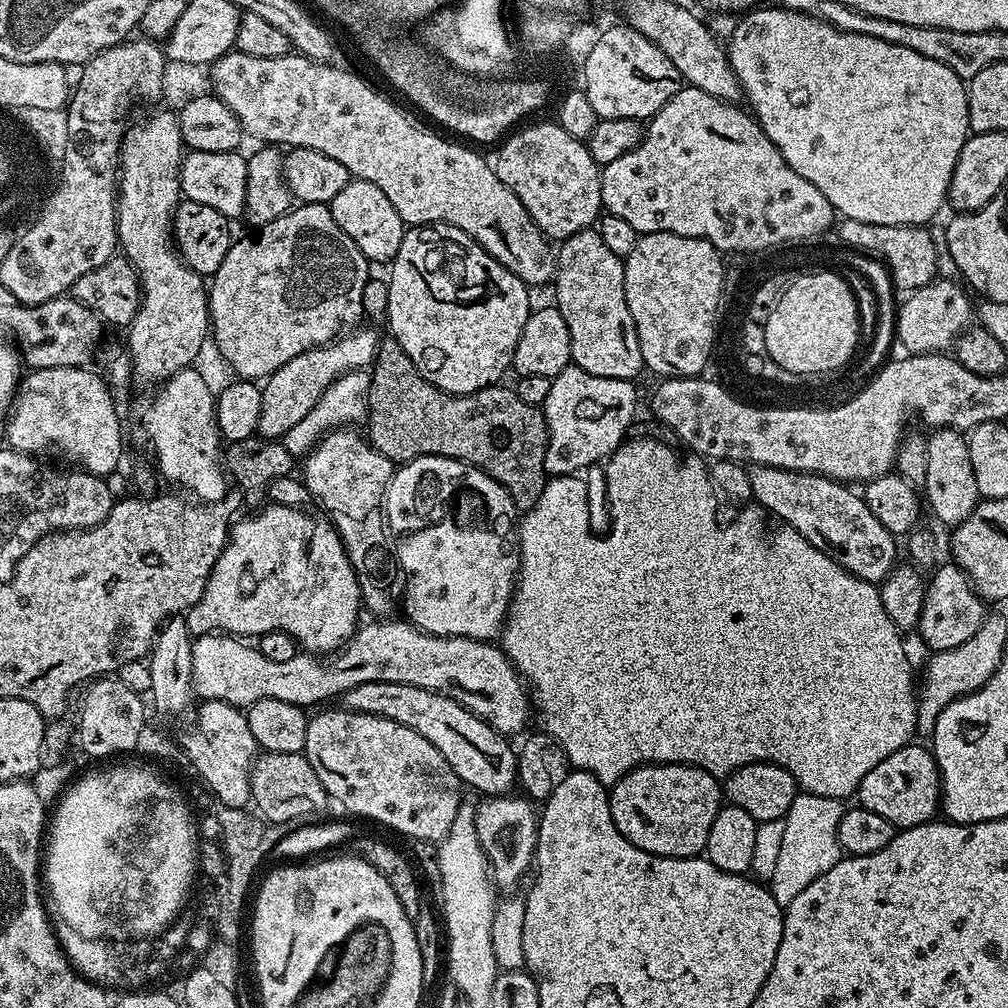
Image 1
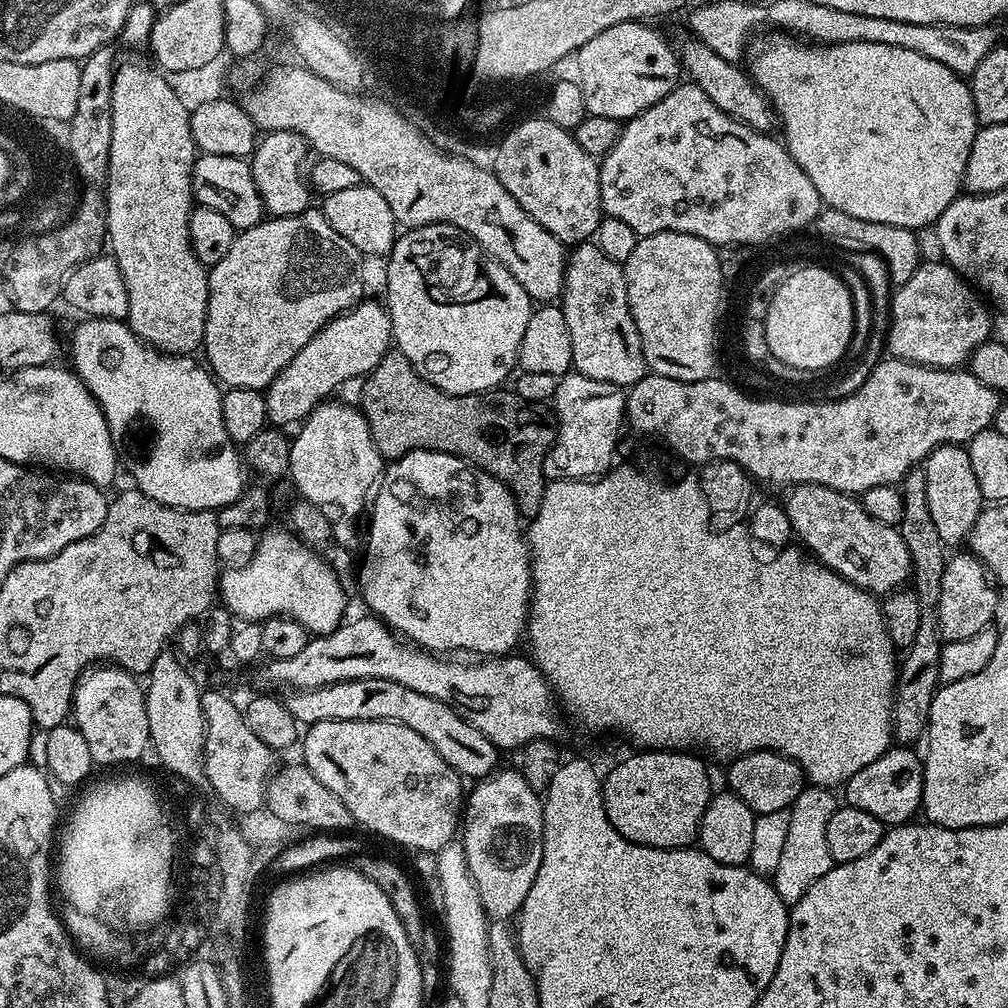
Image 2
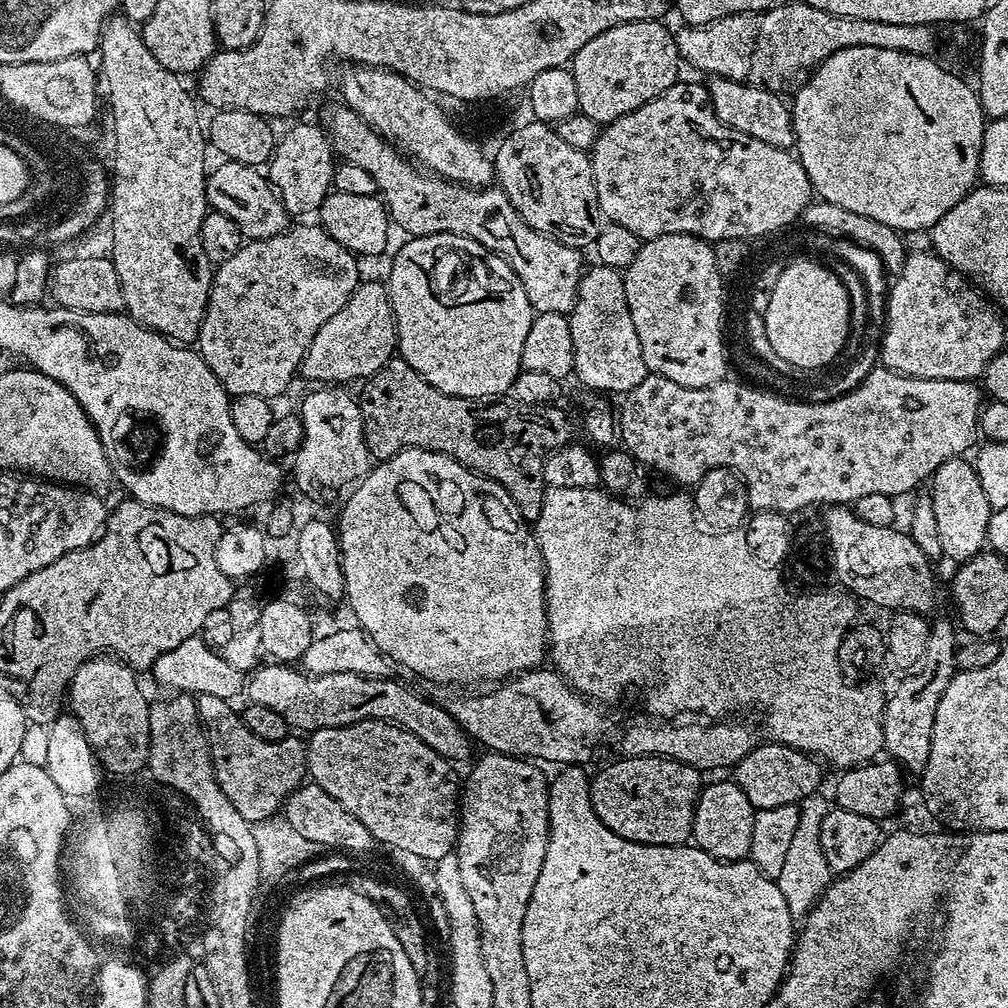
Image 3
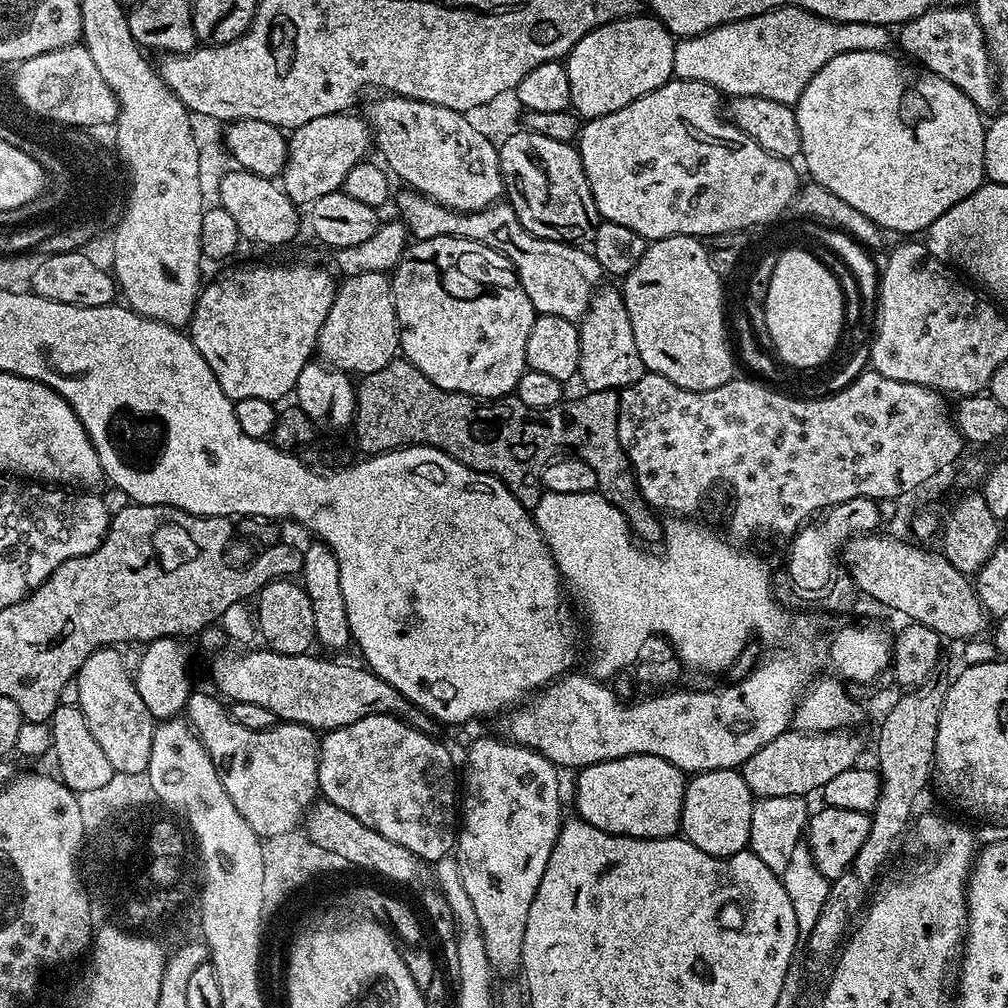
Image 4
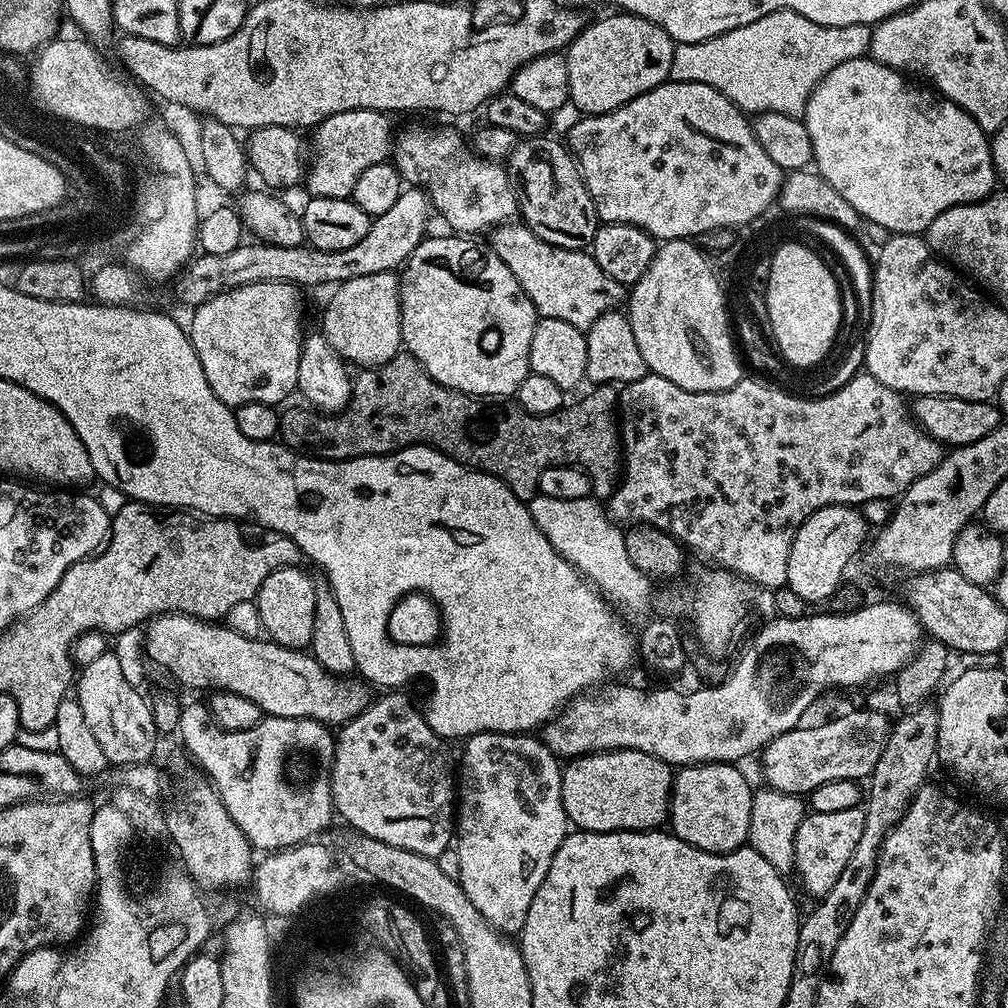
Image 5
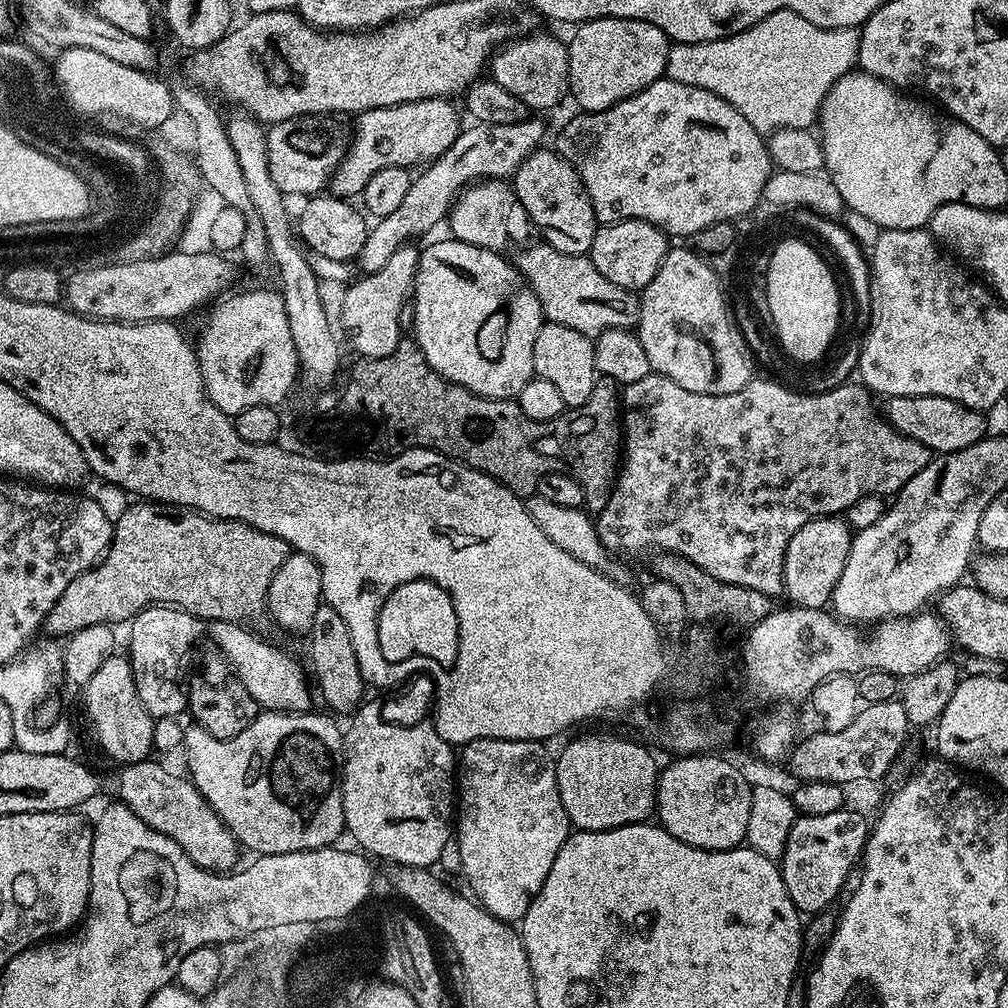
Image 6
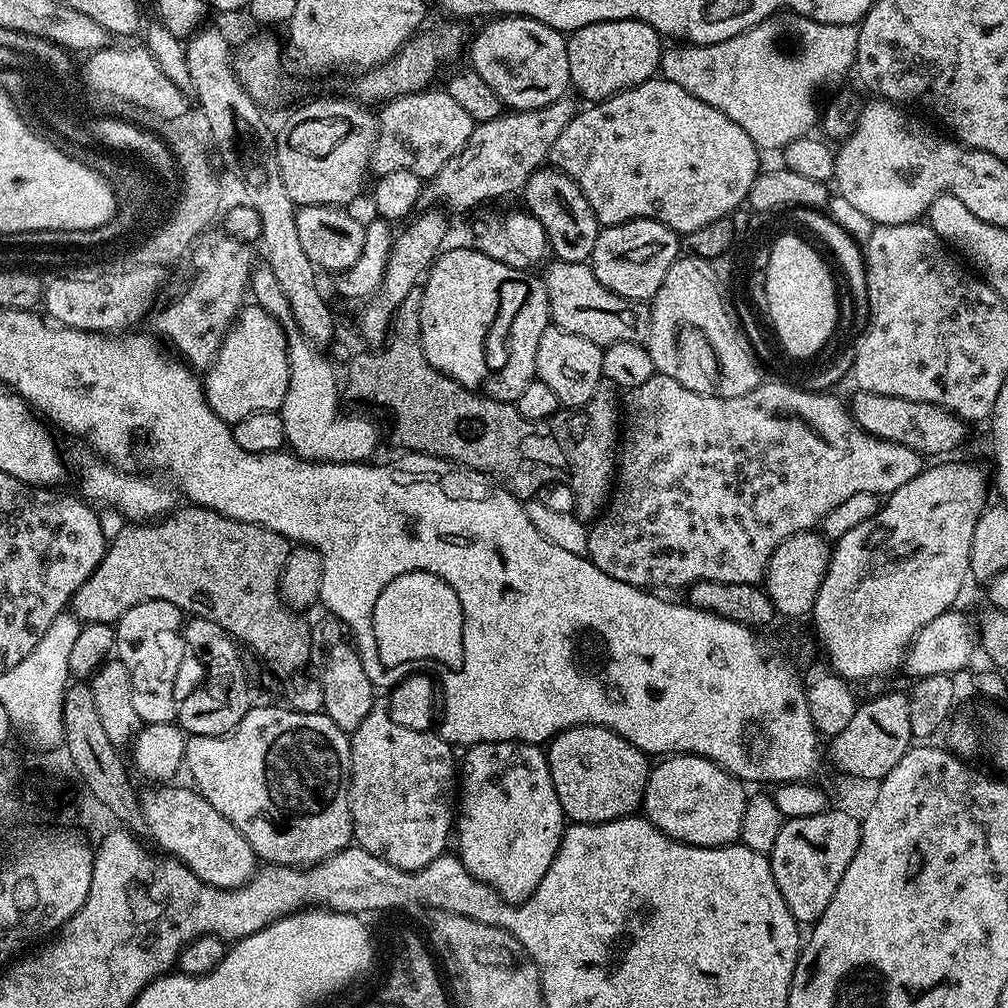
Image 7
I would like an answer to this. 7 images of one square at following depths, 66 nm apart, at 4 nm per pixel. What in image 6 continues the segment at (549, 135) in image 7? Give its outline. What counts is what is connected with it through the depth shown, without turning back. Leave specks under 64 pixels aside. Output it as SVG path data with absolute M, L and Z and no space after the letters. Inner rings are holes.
M535 118L522 122L510 122L510 126L494 126L493 124L478 124L475 122L461 127L458 138L436 160L431 161L423 169L421 176L412 181L406 199L398 205L398 210L379 217L369 227L366 242L362 242L362 250L358 257L360 272L367 274L382 270L386 262L390 262L394 252L399 248L416 242L419 236L424 236L436 223L447 217L456 197L465 188L477 182L490 180L507 181L515 177L518 166L526 162L526 158L545 143L544 124Z

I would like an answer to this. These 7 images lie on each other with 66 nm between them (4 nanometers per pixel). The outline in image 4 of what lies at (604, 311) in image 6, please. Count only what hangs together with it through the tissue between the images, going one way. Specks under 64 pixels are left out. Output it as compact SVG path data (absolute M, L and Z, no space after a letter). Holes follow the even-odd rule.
M404 190L404 193L400 197L398 196L395 197L395 200L397 199L396 208L400 211L398 213L399 219L416 240L429 240L439 236L461 236L467 240L490 246L490 250L502 254L516 271L522 290L526 290L526 298L530 298L534 310L541 316L557 316L558 318L578 322L583 318L588 303L591 302L592 296L596 293L596 289L601 287L602 269L587 247L563 244L561 240L547 240L546 238L530 235L520 225L511 204L507 202L494 203L488 208L483 208L481 212L455 212L434 203L427 196L421 196L419 192Z

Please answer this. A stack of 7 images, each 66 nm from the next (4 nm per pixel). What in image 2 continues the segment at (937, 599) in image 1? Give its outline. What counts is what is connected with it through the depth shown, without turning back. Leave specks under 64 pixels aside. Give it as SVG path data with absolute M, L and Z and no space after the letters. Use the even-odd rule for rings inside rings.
M960 550L957 556L949 555L944 561L942 570L942 594L938 598L938 626L940 635L945 641L971 638L978 630L989 627L996 616L996 592L984 564L970 550Z

